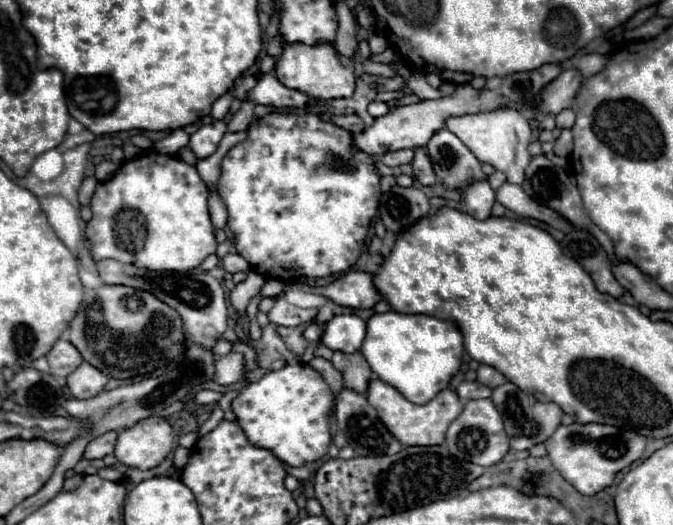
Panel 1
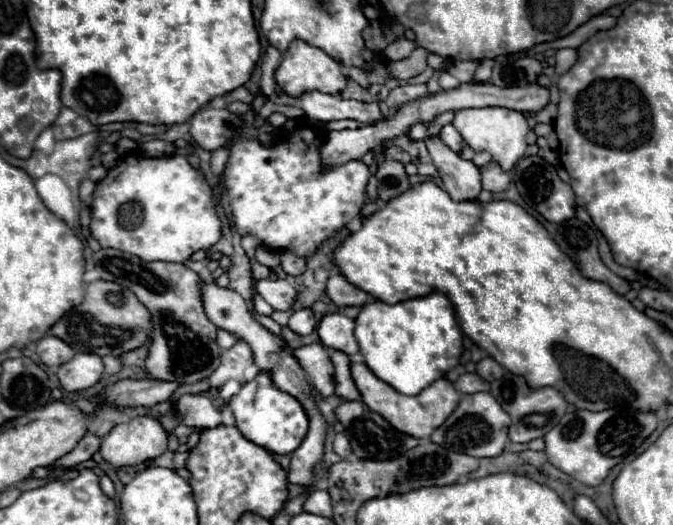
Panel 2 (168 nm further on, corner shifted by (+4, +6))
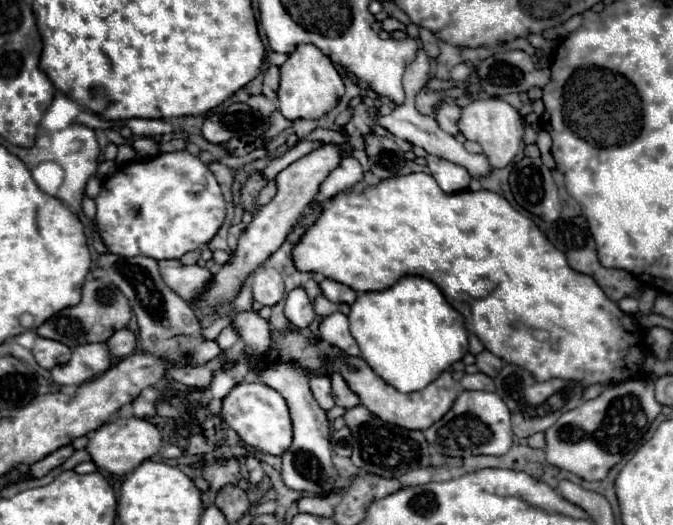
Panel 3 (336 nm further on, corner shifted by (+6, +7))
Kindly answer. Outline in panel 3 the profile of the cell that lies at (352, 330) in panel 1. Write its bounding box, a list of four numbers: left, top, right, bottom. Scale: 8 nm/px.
[319,312,359,356]

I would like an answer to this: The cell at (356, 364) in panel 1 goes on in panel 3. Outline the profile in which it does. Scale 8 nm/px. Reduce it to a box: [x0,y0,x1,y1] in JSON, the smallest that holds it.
[331,374,359,410]

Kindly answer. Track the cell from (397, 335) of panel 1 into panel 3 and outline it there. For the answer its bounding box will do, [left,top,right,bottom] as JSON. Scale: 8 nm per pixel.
[349,276,469,392]

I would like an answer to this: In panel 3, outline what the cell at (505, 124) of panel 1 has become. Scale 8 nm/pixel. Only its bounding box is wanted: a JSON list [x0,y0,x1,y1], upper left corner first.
[459,98,523,168]

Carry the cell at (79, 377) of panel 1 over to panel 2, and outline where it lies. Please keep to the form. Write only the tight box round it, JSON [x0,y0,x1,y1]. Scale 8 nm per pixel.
[57,353,103,391]

